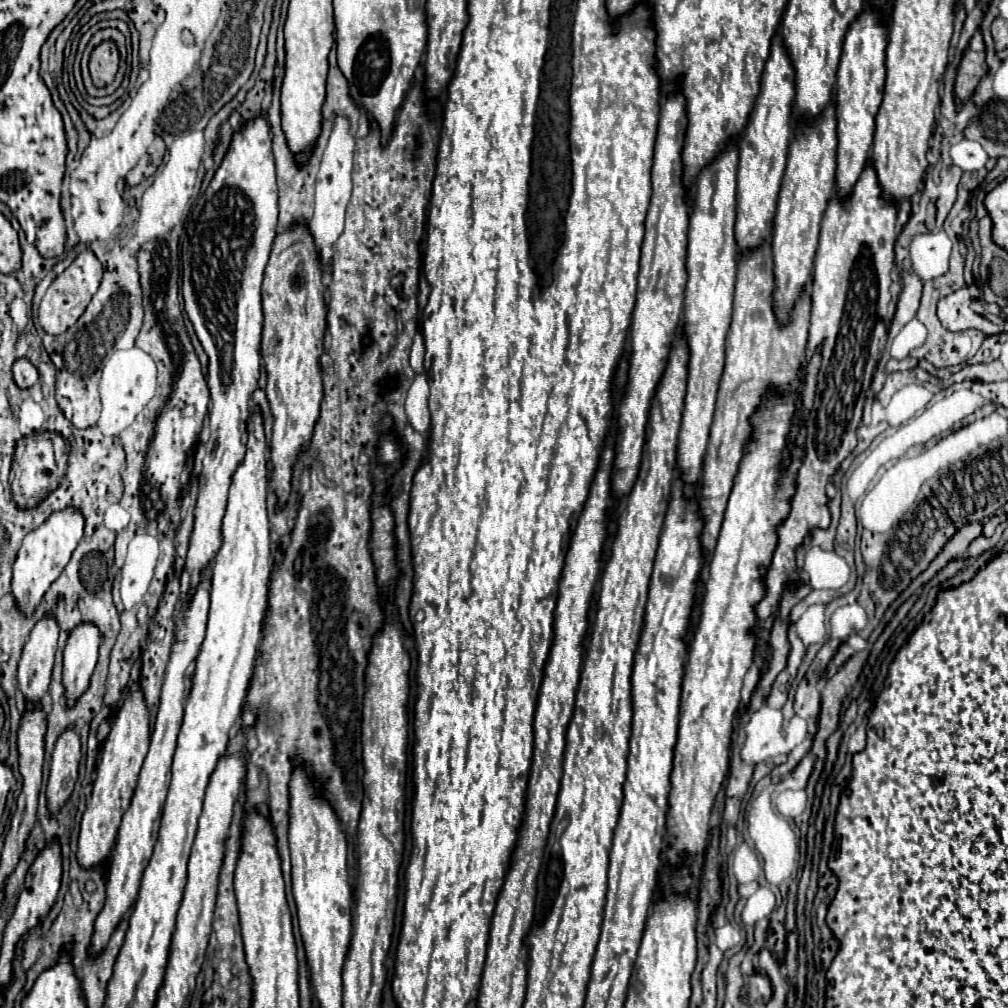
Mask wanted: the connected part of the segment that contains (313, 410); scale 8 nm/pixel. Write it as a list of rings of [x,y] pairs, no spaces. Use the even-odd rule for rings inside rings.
[[[290,225],[276,235],[272,243],[270,261],[264,271],[262,283],[262,361],[268,373],[266,395],[274,415],[272,451],[274,463],[272,487],[284,505],[290,495],[290,477],[296,455],[312,439],[314,423],[320,413],[322,401],[322,375],[320,355],[324,353],[326,333],[326,303],[324,303],[322,263],[316,253],[314,237],[306,225]]]

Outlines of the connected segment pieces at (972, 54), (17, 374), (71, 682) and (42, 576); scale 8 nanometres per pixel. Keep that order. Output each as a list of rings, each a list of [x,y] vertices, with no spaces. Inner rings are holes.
[[[966,49],[962,55],[962,61],[956,71],[956,83],[954,83],[954,93],[962,101],[970,99],[976,85],[980,79],[986,75],[986,65],[984,65],[984,53],[978,53],[974,49]]]
[[[18,359],[12,369],[14,369],[14,381],[20,389],[30,389],[38,381],[36,367],[26,359]]]
[[[92,623],[78,625],[66,641],[62,685],[68,707],[72,707],[90,685],[90,677],[98,659],[98,645],[100,633]]]
[[[64,509],[64,511],[52,513],[42,527],[26,535],[18,551],[18,557],[14,561],[12,585],[10,585],[10,595],[16,603],[16,609],[22,611],[26,617],[32,617],[44,593],[48,591],[48,587],[60,577],[60,571],[66,567],[72,551],[82,539],[82,531],[84,531],[84,517],[74,509]]]

